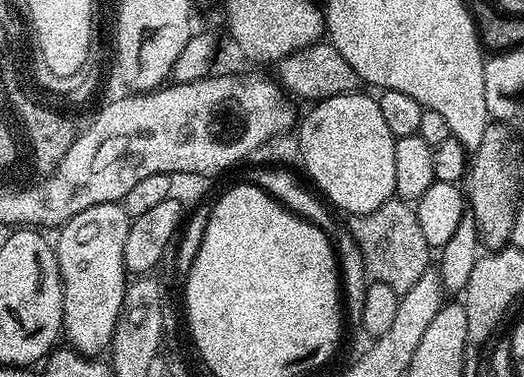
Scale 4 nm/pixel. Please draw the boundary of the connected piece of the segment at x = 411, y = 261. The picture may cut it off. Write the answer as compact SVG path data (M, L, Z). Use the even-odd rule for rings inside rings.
M393 198L382 206L378 206L378 210L374 210L370 214L352 216L349 221L348 232L352 235L357 250L360 251L360 260L364 263L365 270L368 271L367 279L369 281L386 282L386 286L390 286L395 292L403 294L406 290L410 290L410 286L414 286L414 282L418 282L418 278L422 278L424 272L429 271L428 255L430 255L430 249L422 234L422 226L418 226L415 207L409 201Z

